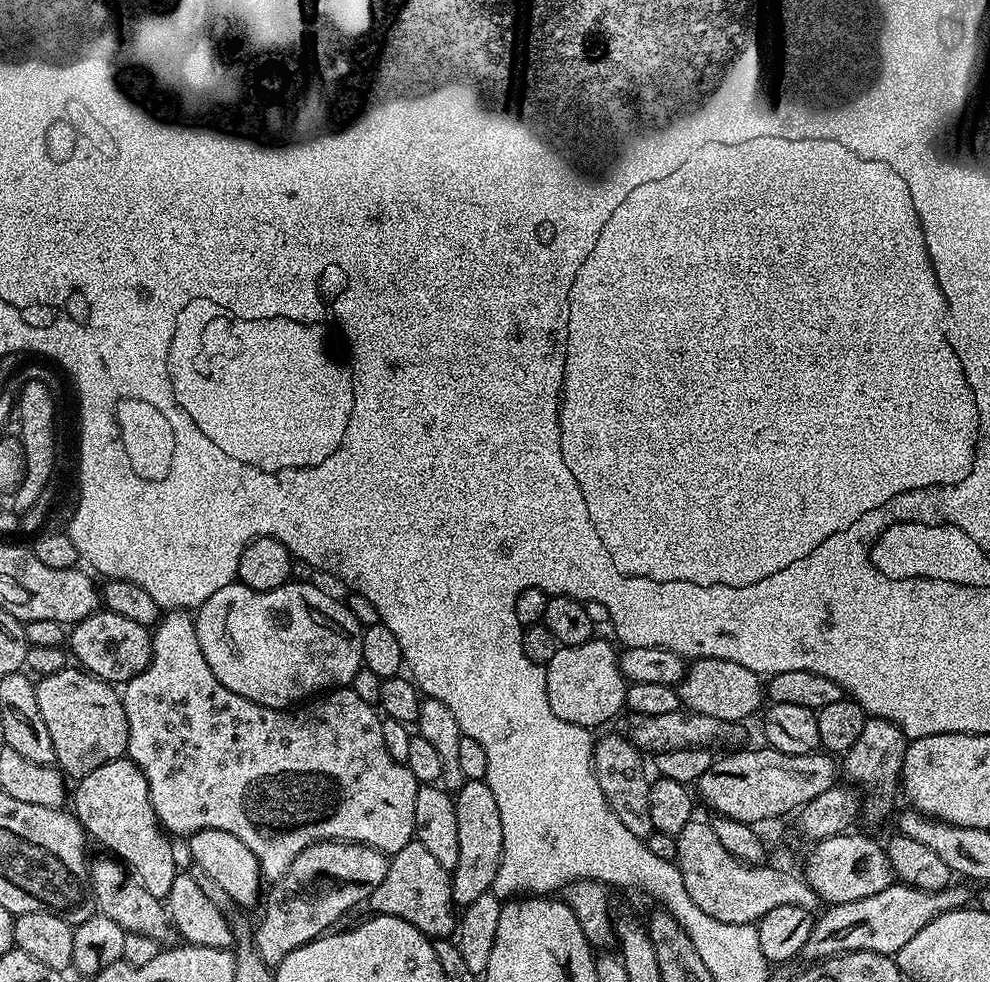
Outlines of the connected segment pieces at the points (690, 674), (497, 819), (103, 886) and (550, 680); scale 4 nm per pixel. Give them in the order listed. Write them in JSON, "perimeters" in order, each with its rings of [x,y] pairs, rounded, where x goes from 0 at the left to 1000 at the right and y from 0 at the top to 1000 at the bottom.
{"perimeters":[[[[729,670],[699,672],[694,677],[685,704],[688,718],[696,725],[708,725],[741,737],[752,735],[764,724],[765,728],[774,713],[774,697],[766,685],[754,682],[754,678],[745,678],[745,674],[733,674]]],[[[492,793],[470,794],[459,811],[463,833],[463,882],[456,885],[457,919],[468,923],[496,908],[499,890],[507,878],[507,833],[503,830],[503,817]]],[[[109,870],[92,877],[89,885],[89,897],[93,900],[93,913],[97,916],[100,932],[111,935],[111,939],[119,939],[128,951],[147,951],[157,957],[170,959],[176,953],[176,942],[167,918],[156,914],[138,896],[133,894],[132,888],[120,876]]],[[[599,650],[588,658],[563,659],[560,670],[548,681],[552,686],[552,707],[556,711],[556,725],[564,727],[571,738],[582,743],[598,743],[605,737],[614,737],[631,724],[630,712],[634,706],[634,693],[626,681],[624,660],[617,651]]]]}

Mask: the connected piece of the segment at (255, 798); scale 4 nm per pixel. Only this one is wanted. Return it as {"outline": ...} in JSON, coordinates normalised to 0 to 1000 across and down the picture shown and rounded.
{"outline":[[[174,621],[163,626],[157,636],[154,644],[152,674],[147,678],[147,682],[143,682],[124,698],[123,712],[129,736],[127,770],[145,786],[152,804],[152,817],[156,821],[159,833],[164,837],[170,837],[170,835],[182,835],[185,831],[199,831],[203,835],[201,838],[206,841],[264,839],[267,842],[265,888],[268,893],[286,893],[287,889],[291,887],[291,883],[299,877],[299,872],[303,868],[308,868],[313,859],[355,857],[369,859],[371,864],[381,864],[386,869],[395,870],[406,866],[406,862],[417,858],[420,850],[418,813],[420,812],[422,795],[418,792],[418,788],[414,788],[411,778],[394,772],[394,768],[390,764],[390,752],[386,752],[385,726],[377,718],[366,715],[366,711],[362,711],[362,707],[358,707],[355,699],[332,704],[330,707],[311,715],[316,715],[316,717],[308,716],[306,719],[299,719],[294,723],[270,721],[264,717],[253,715],[248,711],[244,711],[244,707],[236,707],[236,703],[228,703],[228,699],[224,699],[224,695],[220,695],[220,690],[216,690],[216,682],[212,682],[212,677],[208,675],[208,670],[204,666],[204,658],[200,658],[197,630],[189,622]]]}

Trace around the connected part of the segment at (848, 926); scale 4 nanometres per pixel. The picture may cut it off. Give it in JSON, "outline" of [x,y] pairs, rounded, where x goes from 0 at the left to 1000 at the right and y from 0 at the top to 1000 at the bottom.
{"outline":[[[902,898],[895,906],[879,910],[879,914],[867,914],[867,919],[851,919],[833,924],[829,933],[823,934],[820,950],[814,959],[810,974],[813,979],[827,980],[837,974],[848,974],[853,969],[886,969],[901,974],[938,941],[957,929],[979,924],[975,901],[963,898],[956,904],[936,908],[918,900]]]}

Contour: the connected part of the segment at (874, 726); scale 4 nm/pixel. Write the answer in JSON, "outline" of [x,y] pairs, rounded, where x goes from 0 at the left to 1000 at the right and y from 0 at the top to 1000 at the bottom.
{"outline":[[[882,729],[874,732],[871,739],[871,748],[867,756],[859,760],[857,766],[851,770],[851,786],[858,790],[862,799],[868,800],[874,808],[881,807],[881,812],[876,812],[875,823],[881,826],[881,831],[889,835],[897,827],[897,818],[900,817],[901,801],[906,801],[913,784],[915,764],[919,757],[918,751],[903,735],[899,735],[890,729]]]}

